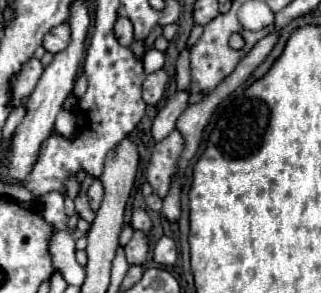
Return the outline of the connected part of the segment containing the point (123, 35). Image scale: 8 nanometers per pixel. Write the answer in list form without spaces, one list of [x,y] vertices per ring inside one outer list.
[[[118,18],[114,24],[114,34],[122,46],[130,46],[134,42],[134,28],[128,18]]]

